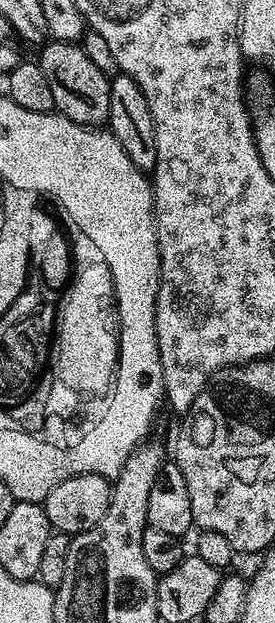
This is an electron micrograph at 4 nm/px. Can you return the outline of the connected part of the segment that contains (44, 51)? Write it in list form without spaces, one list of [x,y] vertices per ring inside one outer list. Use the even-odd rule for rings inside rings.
[[[49,41],[39,48],[38,62],[54,96],[59,114],[85,125],[107,124],[110,113],[110,79],[86,57],[80,43]]]

